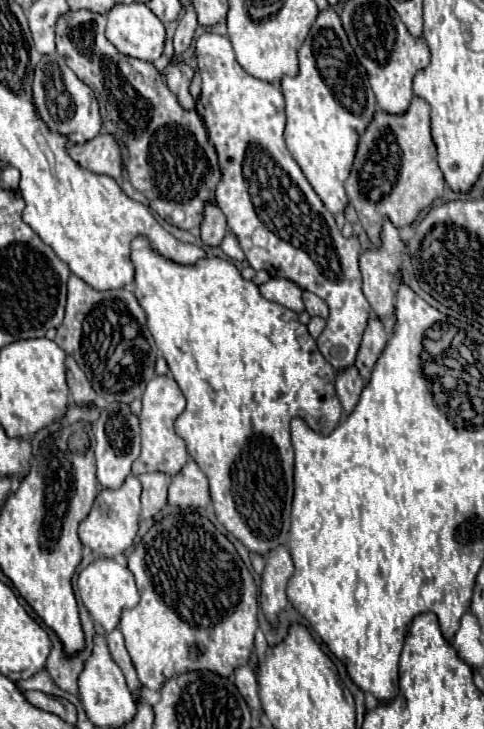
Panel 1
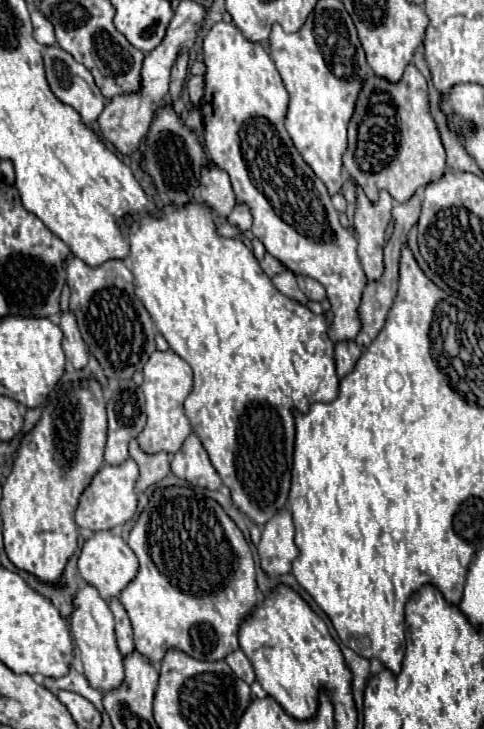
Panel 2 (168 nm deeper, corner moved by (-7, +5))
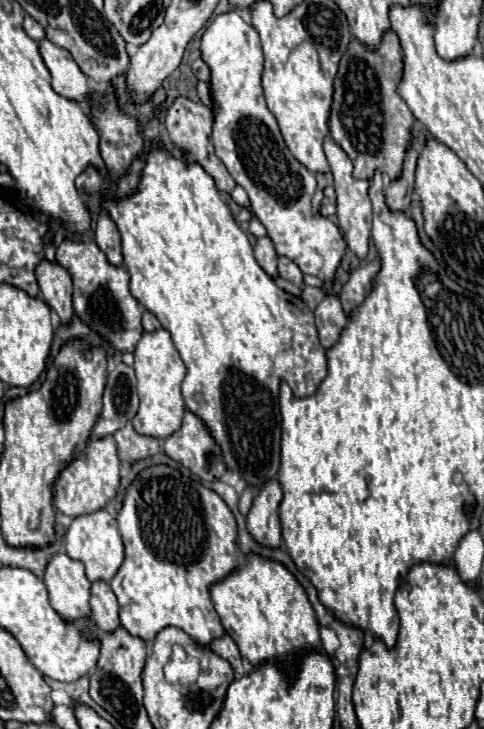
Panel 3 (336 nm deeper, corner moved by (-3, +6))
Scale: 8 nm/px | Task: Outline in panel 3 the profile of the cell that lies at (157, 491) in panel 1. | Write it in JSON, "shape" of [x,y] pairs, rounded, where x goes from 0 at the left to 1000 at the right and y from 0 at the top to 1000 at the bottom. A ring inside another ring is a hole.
{"shape":[[[269,578],[260,580],[260,586],[240,591],[236,602],[244,610],[244,627],[248,627],[252,638],[273,638],[277,632],[302,630],[331,619],[331,605],[322,599],[285,597]]]}

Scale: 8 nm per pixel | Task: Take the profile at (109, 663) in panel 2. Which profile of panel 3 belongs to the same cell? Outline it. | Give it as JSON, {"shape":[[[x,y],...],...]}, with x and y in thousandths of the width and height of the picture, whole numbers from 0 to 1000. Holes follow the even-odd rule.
{"shape":[[[132,756],[112,759],[91,783],[91,800],[99,805],[107,833],[136,849],[186,844],[186,797],[178,794],[174,775],[145,767]]]}

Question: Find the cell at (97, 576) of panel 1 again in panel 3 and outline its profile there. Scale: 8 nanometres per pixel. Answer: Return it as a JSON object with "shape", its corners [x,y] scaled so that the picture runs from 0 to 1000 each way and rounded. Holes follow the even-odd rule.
{"shape":[[[219,698],[153,709],[145,723],[136,726],[132,745],[136,745],[136,759],[149,767],[161,767],[174,772],[178,791],[186,797],[202,797],[202,794],[227,797],[256,770],[256,748],[252,748],[244,723],[240,723],[240,712],[227,709],[227,704]]]}

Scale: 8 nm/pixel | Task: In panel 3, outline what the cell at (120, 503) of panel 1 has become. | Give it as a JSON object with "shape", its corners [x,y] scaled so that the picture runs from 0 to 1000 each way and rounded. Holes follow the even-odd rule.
{"shape":[[[219,597],[215,602],[198,602],[186,599],[174,619],[165,621],[165,627],[157,627],[153,632],[145,632],[124,652],[112,660],[112,693],[120,701],[157,709],[169,704],[190,704],[202,701],[211,695],[219,695],[219,690],[227,684],[240,682],[244,674],[244,663],[248,663],[248,630],[244,630],[244,616],[240,616],[240,605],[231,597]]]}

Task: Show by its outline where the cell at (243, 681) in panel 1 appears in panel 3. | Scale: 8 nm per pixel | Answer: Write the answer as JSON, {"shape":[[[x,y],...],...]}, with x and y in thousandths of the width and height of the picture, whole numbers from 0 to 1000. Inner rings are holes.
{"shape":[[[463,868],[455,877],[442,877],[442,879],[434,882],[434,890],[438,890],[442,896],[450,896],[455,901],[463,901],[463,904],[479,912],[479,918],[483,918],[488,929],[504,926],[504,915],[500,915],[496,893],[492,893],[488,882],[479,879],[479,874],[475,874],[471,868]]]}

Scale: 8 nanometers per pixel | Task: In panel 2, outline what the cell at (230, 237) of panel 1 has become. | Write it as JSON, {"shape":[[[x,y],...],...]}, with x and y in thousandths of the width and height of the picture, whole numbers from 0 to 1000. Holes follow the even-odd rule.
{"shape":[[[492,280],[479,288],[479,294],[471,296],[471,307],[475,310],[492,310],[500,318],[517,316],[517,310],[521,310],[521,294],[517,294],[517,288],[504,280]]]}

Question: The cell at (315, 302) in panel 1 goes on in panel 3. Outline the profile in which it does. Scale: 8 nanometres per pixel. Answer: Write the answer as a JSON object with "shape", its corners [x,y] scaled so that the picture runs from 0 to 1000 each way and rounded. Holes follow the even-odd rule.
{"shape":[[[579,353],[579,355],[574,355],[574,372],[579,372],[579,380],[583,380],[583,383],[603,385],[607,391],[624,394],[624,372],[612,366],[612,361],[603,361],[603,355]]]}

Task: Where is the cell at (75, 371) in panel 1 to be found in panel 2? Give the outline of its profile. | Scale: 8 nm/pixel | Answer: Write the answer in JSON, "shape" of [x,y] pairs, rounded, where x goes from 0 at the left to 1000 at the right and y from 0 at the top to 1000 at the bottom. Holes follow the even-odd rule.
{"shape":[[[136,428],[124,433],[124,450],[132,455],[132,466],[128,466],[128,477],[132,477],[132,486],[136,491],[149,497],[149,502],[157,508],[169,508],[178,505],[182,499],[182,477],[161,455],[161,447],[157,447],[157,439],[149,433],[149,428]]]}

